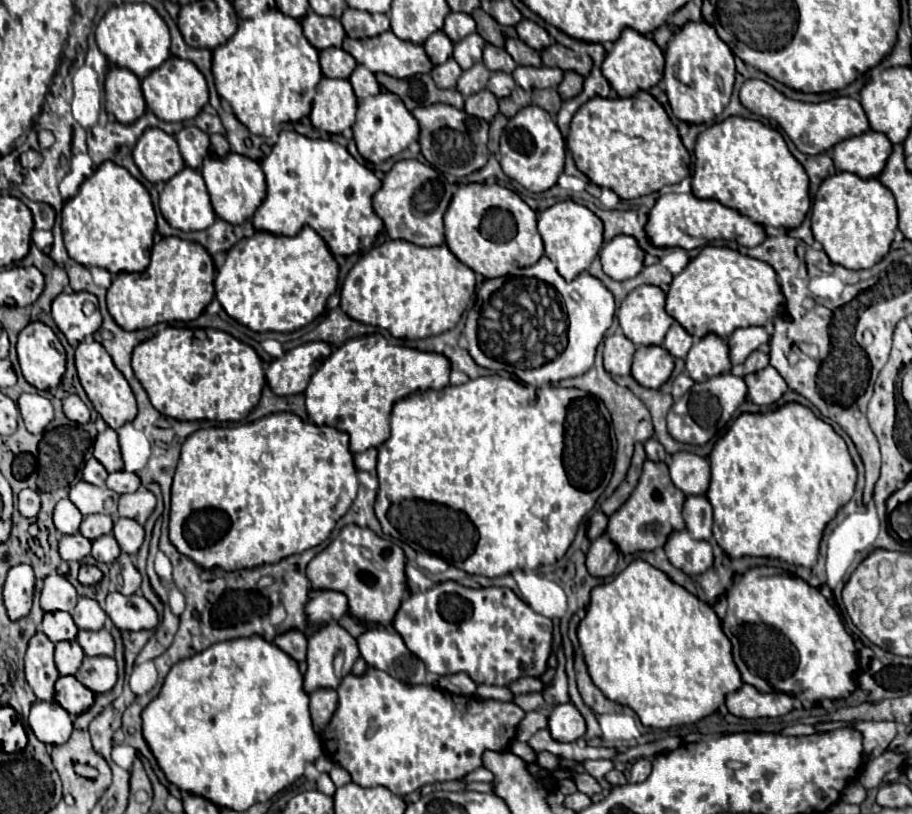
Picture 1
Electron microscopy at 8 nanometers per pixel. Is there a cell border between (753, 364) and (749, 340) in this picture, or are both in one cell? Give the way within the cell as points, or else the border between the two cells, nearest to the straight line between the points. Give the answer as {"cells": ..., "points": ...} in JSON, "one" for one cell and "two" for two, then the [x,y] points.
{"cells":"two","points":[[743,364],[746,361],[746,358],[748,358],[748,356],[752,354],[752,352],[759,350],[761,347],[768,346]]}

